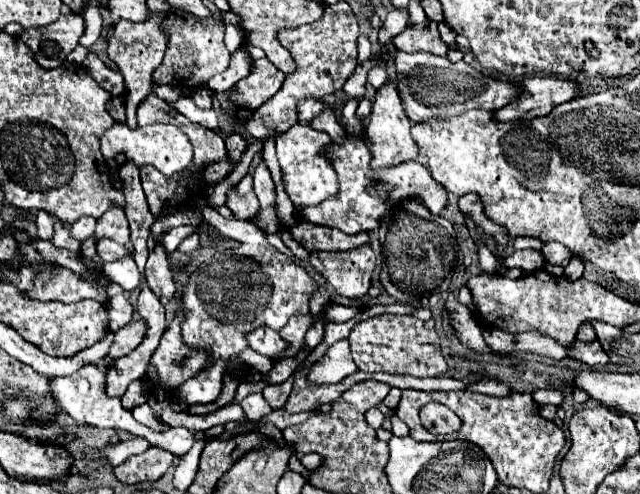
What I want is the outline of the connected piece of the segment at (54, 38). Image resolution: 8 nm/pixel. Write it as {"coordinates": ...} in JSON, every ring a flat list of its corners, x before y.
{"coordinates":[[59,16,53,24,41,26,41,28,31,28,21,34,21,40,29,46,33,52,35,62,45,68,59,68,69,52,79,44,79,38,83,34,83,16]]}

